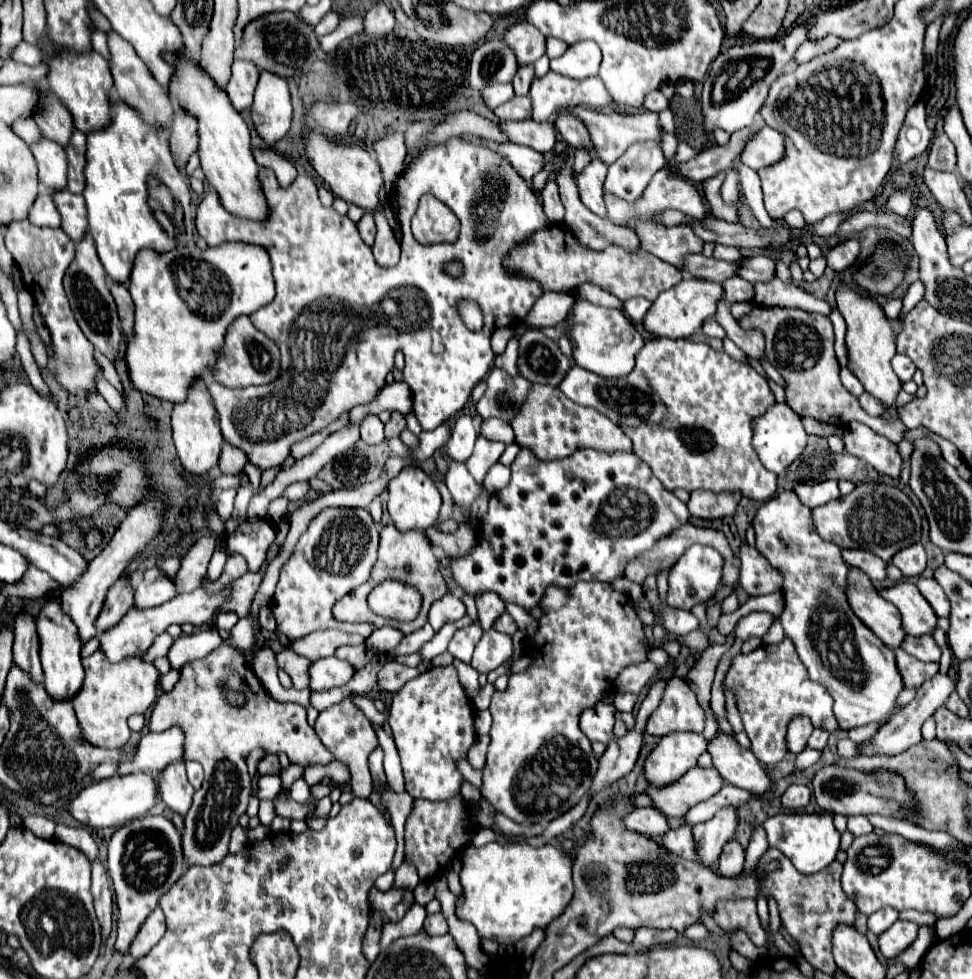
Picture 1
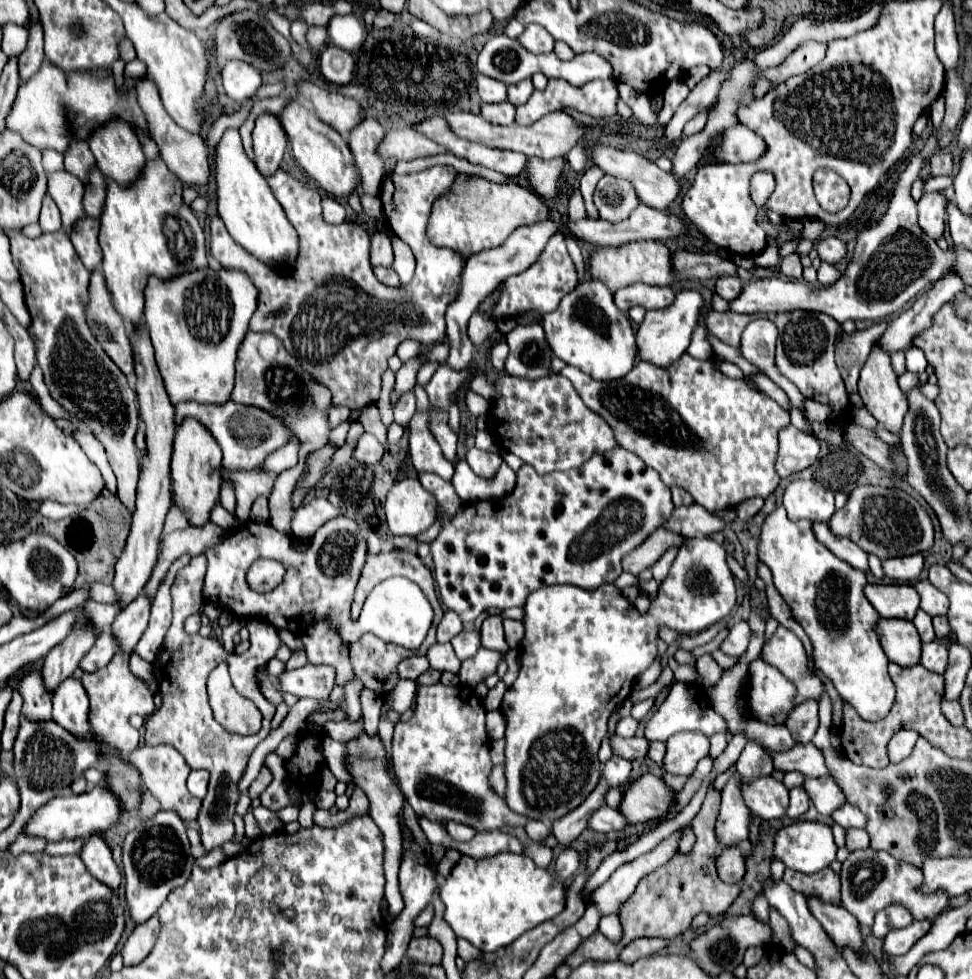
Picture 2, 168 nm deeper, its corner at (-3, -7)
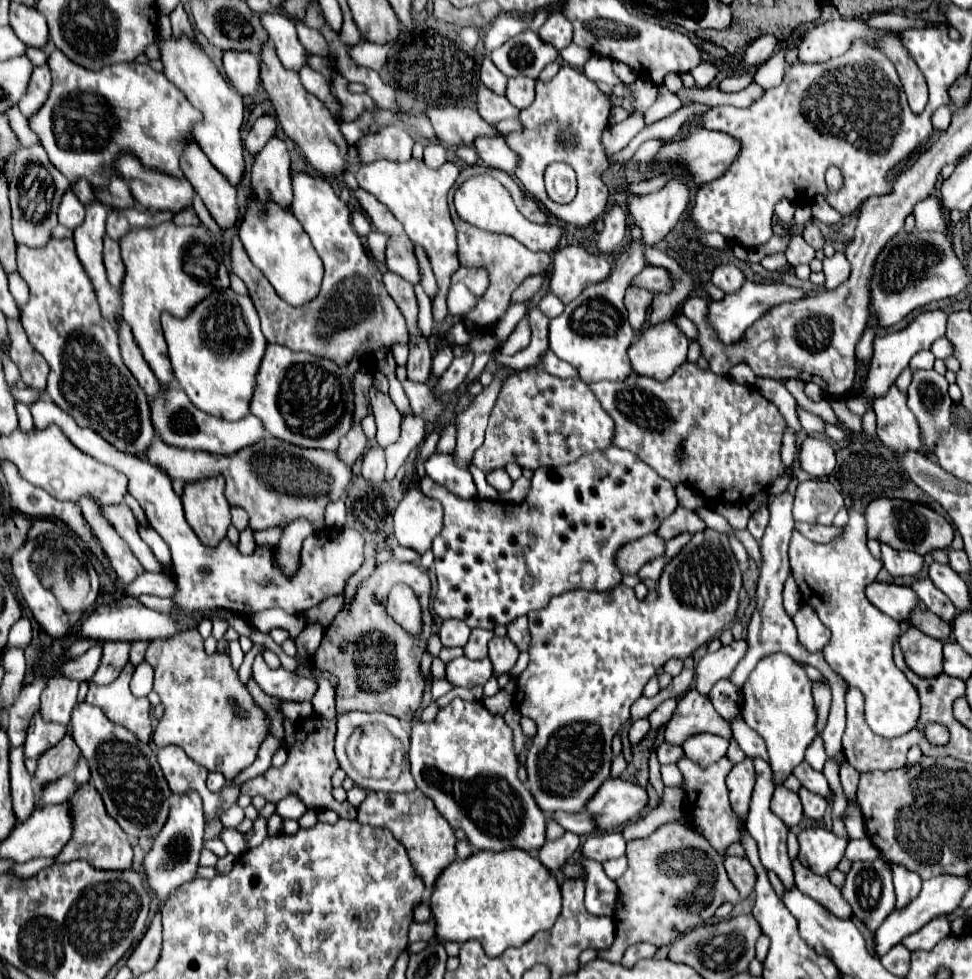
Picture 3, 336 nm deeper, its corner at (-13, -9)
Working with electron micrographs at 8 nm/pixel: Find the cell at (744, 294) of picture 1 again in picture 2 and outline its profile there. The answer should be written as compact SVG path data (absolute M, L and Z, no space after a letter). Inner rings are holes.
M718 278L716 280L716 294L720 294L724 300L732 300L740 296L740 290L744 290L744 284L740 278Z

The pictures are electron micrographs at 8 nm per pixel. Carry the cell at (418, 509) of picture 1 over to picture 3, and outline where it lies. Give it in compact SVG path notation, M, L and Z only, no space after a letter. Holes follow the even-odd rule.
M410 488L394 512L396 540L400 542L400 546L414 548L418 554L424 554L426 550L430 550L434 536L438 536L438 532L442 530L442 514L444 512L442 512L442 506L438 504L438 500L426 498L418 488Z

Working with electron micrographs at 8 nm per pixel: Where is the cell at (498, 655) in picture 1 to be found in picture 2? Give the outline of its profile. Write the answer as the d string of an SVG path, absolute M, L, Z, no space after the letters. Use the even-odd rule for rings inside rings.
M480 648L476 652L476 656L462 662L462 668L460 668L458 676L460 676L462 684L476 686L480 680L486 680L490 674L494 674L502 660L506 660L504 654L496 654L494 650Z

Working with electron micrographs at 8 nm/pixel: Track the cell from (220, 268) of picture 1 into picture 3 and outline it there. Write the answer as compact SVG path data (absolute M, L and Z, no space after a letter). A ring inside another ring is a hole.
M232 288L212 292L190 312L188 318L162 314L162 328L174 376L196 408L224 420L240 420L248 416L256 374L268 346L252 300L236 294Z

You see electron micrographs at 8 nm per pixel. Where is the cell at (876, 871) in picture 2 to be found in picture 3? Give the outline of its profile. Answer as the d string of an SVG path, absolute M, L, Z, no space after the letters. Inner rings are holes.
M882 860L872 862L854 862L852 870L846 876L846 882L842 886L844 900L852 906L852 914L866 924L868 930L876 930L886 916L894 910L894 886L892 886L892 874L890 868Z

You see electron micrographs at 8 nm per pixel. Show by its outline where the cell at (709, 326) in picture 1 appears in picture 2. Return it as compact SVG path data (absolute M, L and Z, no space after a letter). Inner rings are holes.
M700 322L698 326L696 326L696 330L694 330L694 334L692 334L692 342L690 342L690 346L688 346L688 354L692 356L692 358L698 358L698 360L708 360L708 358L712 358L714 356L714 350L712 350L712 344L710 344L710 340L708 340L708 328Z

